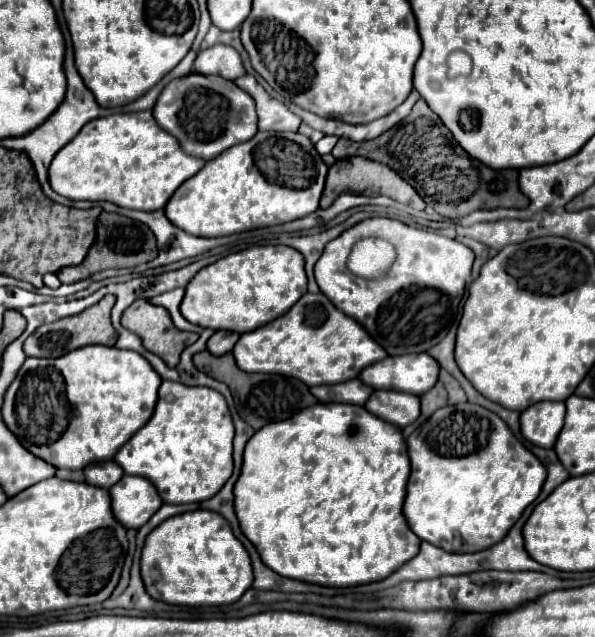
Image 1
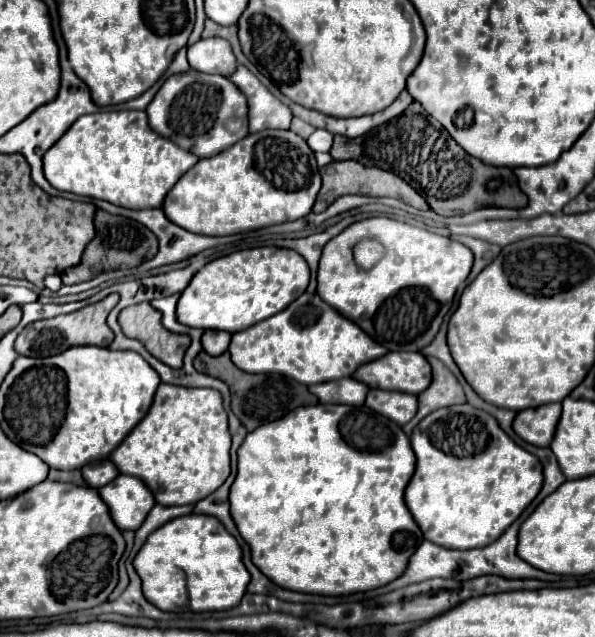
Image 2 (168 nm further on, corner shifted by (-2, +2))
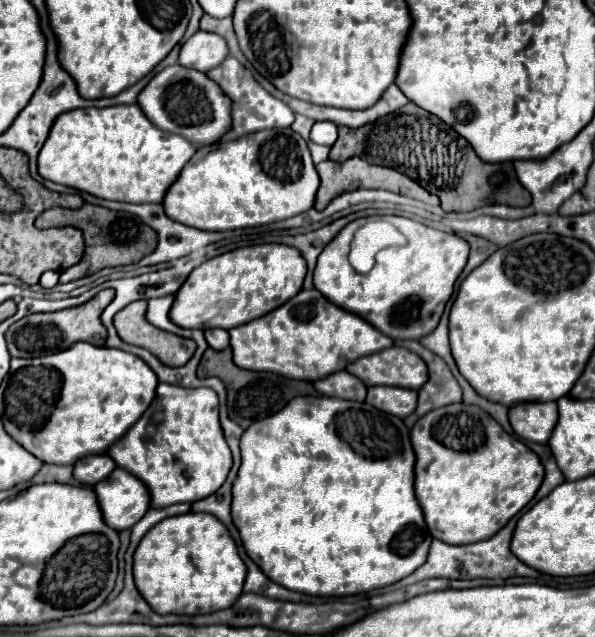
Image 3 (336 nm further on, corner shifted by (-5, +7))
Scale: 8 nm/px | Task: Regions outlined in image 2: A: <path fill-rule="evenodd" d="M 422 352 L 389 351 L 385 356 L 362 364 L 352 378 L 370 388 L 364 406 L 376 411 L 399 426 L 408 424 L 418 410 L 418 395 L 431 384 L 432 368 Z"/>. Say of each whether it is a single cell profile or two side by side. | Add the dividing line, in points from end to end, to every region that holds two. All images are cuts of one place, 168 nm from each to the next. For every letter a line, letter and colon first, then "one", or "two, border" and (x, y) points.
A: two, border (370, 389), (379, 388), (404, 391), (417, 396)

